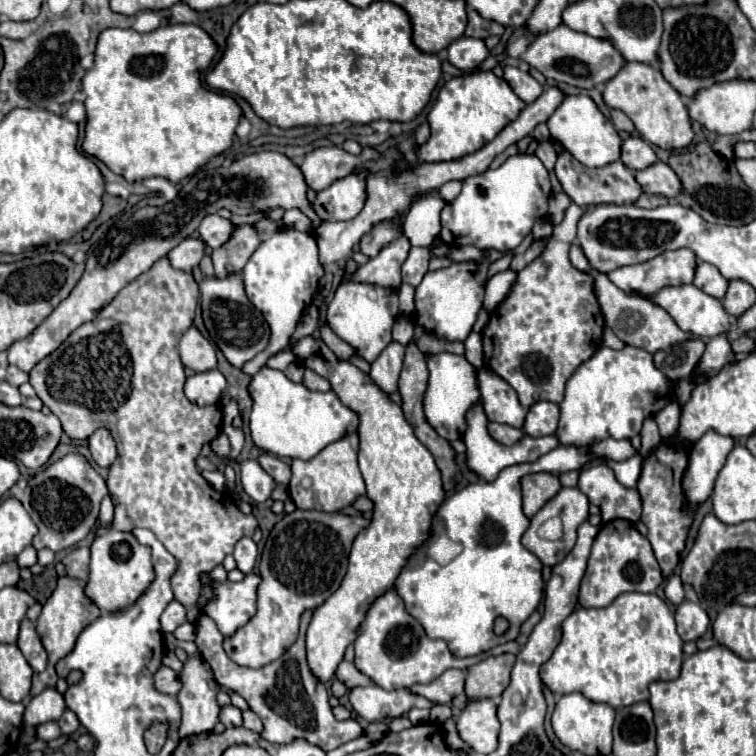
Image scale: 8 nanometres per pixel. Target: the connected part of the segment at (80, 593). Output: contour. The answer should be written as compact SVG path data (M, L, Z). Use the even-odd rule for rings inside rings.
M60 576L56 590L52 592L52 596L42 606L42 612L40 612L38 620L36 620L36 632L40 634L42 644L46 648L46 652L48 652L48 666L46 666L44 672L34 674L34 680L32 680L32 696L36 696L38 692L42 692L44 688L54 688L56 686L56 680L58 680L56 662L60 658L64 658L74 648L74 642L76 642L78 634L88 624L92 624L96 618L100 618L100 610L84 596L84 584L86 584L84 580L70 578L70 576Z

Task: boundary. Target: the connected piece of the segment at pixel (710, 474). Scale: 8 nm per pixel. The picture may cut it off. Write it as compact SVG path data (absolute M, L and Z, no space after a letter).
M710 430L706 432L690 450L690 462L686 468L686 476L684 476L684 494L686 494L686 502L690 508L698 508L700 504L704 504L704 500L712 494L714 488L714 480L720 472L720 468L726 462L726 456L730 454L730 450L734 448L734 440L730 436L720 436L718 432Z

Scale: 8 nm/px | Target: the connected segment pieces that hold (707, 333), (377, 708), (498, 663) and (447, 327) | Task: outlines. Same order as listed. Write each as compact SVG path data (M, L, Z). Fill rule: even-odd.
M694 284L666 286L666 288L660 288L658 292L650 294L648 298L650 298L654 304L658 304L660 308L664 308L684 332L690 332L690 334L694 334L694 336L712 338L712 336L718 336L718 334L722 334L722 332L726 332L726 330L730 328L730 318L728 318L726 310L722 308L720 300L704 294L704 292L698 290Z
M368 684L364 688L352 688L348 696L354 712L368 722L386 722L388 718L404 716L414 706L432 708L432 702L424 700L422 696L408 694L406 690L386 692L382 688L376 688L374 684ZM404 696L410 700L404 702Z
M514 654L488 656L486 660L466 670L466 694L470 700L496 698L510 682L510 672L516 662Z
M490 250L486 258L476 262L458 262L444 270L428 272L424 280L416 286L416 310L412 314L412 320L420 326L424 326L428 332L446 338L446 340L466 340L472 332L472 326L476 322L476 314L484 300L484 282L486 282L486 270L488 264L496 258L500 258L502 252Z

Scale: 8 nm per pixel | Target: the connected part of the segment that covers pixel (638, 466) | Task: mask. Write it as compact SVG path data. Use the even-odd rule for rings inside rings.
M632 456L624 462L606 460L606 464L614 470L620 484L624 484L628 488L636 488L636 482L638 482L638 476L640 476L640 470L642 470L642 456Z

